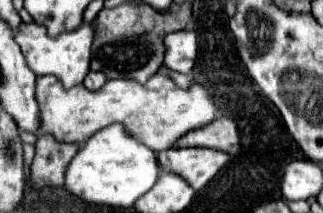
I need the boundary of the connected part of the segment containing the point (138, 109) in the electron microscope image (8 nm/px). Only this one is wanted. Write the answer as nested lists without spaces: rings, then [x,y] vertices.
[[[155,74],[145,84],[137,80],[107,80],[103,88],[91,92],[83,84],[73,88],[63,88],[61,80],[55,76],[41,76],[37,86],[39,110],[43,114],[43,134],[53,134],[61,142],[87,142],[101,128],[121,122],[125,124],[135,138],[143,138],[151,150],[169,150],[185,134],[199,130],[213,120],[217,120],[219,108],[213,102],[213,96],[205,92],[199,82],[193,82],[189,90],[177,86],[167,74]]]

